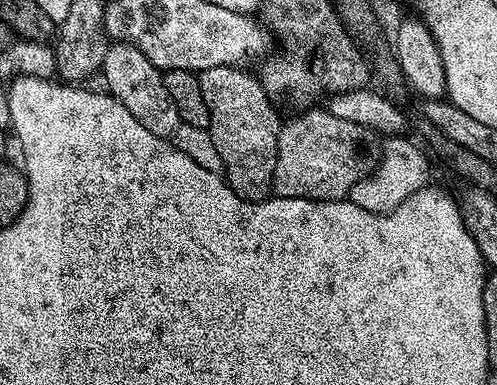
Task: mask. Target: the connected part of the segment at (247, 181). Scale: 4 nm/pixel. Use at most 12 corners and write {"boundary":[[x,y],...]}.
{"boundary":[[240,66],[199,71],[238,196],[272,194],[282,118]]}

